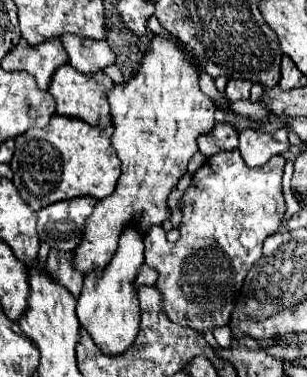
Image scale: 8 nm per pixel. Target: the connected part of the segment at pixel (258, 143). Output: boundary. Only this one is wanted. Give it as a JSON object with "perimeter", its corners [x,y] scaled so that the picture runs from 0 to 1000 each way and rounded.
{"perimeter":[[[808,342],[801,353],[782,353],[775,401],[808,443],[853,443],[860,432],[873,432],[879,416],[932,406],[938,390],[945,390],[945,374],[925,342],[912,342],[893,358],[827,353],[821,342]]]}

